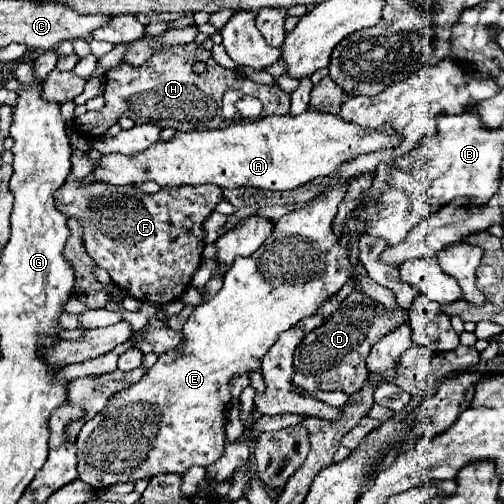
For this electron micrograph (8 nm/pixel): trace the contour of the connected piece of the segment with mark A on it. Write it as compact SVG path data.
M306 111L302 115L268 115L260 117L256 121L236 121L226 129L214 129L214 131L190 131L180 133L170 141L158 141L146 151L138 155L102 155L96 161L96 169L82 181L82 183L96 183L104 181L110 185L140 185L144 181L156 181L160 187L182 187L182 185L200 185L200 183L214 183L222 189L236 189L236 187L258 187L268 191L288 191L304 185L306 181L312 181L316 177L326 177L332 171L336 171L342 163L362 155L362 153L374 153L380 149L392 149L400 145L400 137L388 135L386 129L362 129L356 123L346 123L338 115L320 113L320 111Z

